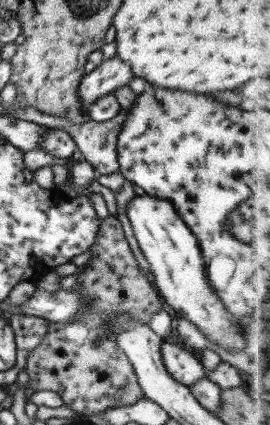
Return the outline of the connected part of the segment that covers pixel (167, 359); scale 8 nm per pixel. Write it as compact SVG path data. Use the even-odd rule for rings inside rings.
M163 341L160 346L161 360L169 376L190 387L204 376L203 366L195 356L195 352L178 343Z

